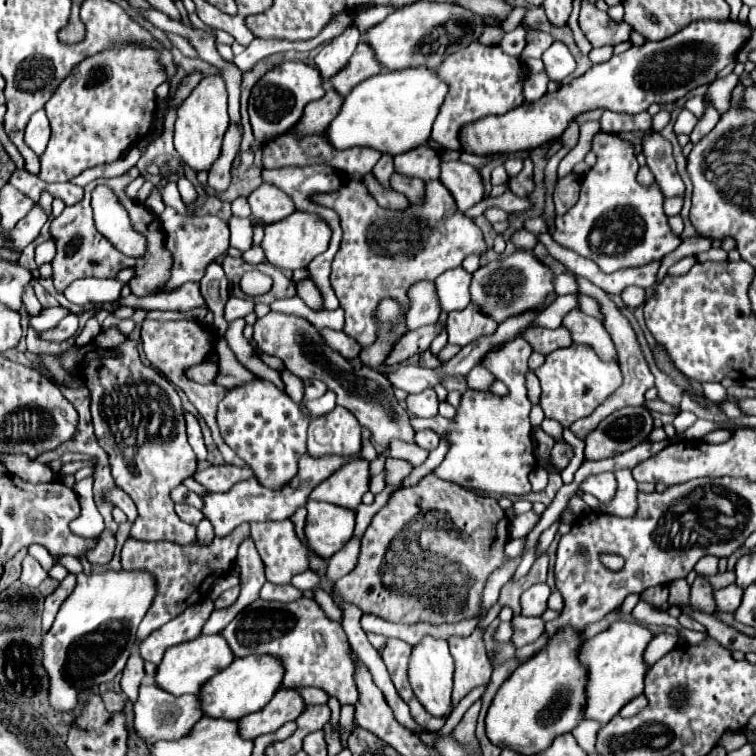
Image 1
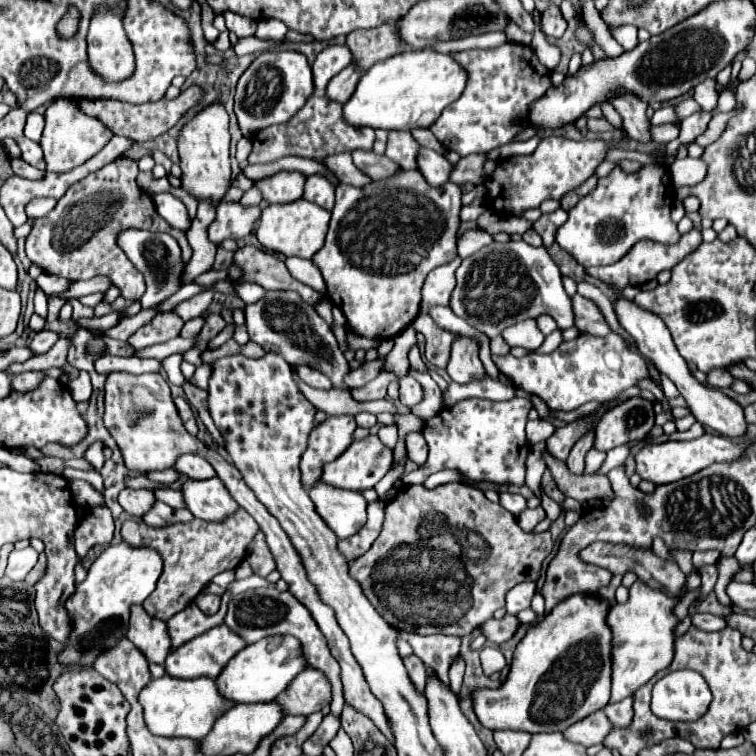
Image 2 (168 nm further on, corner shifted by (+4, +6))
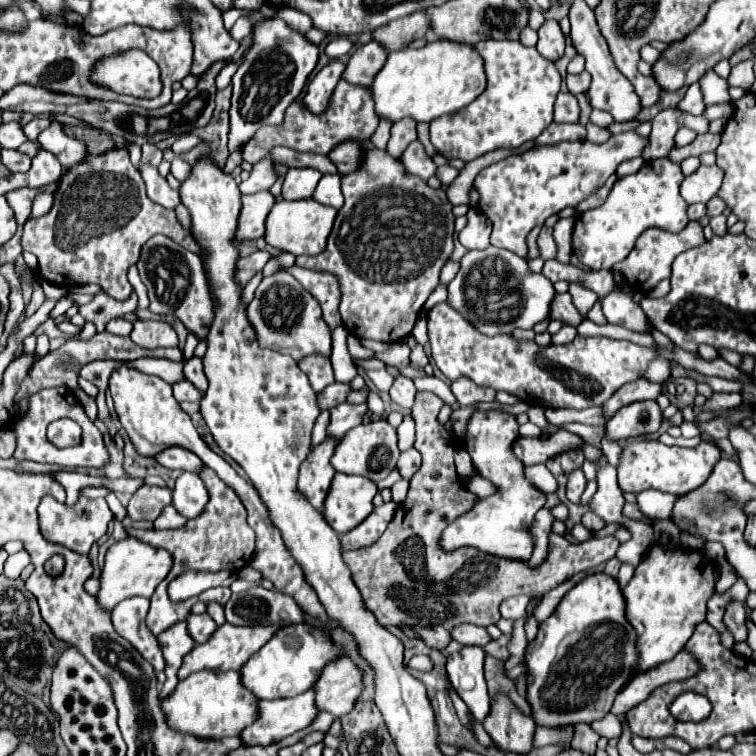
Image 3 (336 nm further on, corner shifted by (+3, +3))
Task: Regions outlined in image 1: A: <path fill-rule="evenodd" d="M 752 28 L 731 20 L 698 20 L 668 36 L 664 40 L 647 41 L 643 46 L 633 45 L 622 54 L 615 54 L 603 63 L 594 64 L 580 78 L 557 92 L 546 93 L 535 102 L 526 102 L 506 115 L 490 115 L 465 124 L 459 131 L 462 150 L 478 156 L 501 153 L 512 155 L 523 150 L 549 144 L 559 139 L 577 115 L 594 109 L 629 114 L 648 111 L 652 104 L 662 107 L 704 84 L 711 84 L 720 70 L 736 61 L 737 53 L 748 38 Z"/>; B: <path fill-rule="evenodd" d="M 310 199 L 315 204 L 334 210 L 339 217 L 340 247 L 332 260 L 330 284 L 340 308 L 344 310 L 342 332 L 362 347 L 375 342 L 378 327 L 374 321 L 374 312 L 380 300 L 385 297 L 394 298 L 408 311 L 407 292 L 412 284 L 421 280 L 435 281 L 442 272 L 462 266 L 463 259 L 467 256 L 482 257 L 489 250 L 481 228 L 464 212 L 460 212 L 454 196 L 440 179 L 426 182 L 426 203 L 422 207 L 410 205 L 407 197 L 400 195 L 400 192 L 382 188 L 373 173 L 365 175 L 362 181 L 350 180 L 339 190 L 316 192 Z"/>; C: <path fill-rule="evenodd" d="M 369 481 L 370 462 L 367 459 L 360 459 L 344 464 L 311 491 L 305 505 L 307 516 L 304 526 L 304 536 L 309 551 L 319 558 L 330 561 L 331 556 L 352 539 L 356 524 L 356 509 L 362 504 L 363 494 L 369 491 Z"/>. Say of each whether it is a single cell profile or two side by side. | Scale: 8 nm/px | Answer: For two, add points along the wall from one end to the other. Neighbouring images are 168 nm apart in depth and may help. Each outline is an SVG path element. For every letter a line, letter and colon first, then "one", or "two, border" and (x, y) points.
A: one
B: two, border (363, 180), (368, 191), (382, 207), (388, 210), (405, 210), (410, 207)
C: two, border (308, 500), (332, 503), (335, 506), (355, 511)

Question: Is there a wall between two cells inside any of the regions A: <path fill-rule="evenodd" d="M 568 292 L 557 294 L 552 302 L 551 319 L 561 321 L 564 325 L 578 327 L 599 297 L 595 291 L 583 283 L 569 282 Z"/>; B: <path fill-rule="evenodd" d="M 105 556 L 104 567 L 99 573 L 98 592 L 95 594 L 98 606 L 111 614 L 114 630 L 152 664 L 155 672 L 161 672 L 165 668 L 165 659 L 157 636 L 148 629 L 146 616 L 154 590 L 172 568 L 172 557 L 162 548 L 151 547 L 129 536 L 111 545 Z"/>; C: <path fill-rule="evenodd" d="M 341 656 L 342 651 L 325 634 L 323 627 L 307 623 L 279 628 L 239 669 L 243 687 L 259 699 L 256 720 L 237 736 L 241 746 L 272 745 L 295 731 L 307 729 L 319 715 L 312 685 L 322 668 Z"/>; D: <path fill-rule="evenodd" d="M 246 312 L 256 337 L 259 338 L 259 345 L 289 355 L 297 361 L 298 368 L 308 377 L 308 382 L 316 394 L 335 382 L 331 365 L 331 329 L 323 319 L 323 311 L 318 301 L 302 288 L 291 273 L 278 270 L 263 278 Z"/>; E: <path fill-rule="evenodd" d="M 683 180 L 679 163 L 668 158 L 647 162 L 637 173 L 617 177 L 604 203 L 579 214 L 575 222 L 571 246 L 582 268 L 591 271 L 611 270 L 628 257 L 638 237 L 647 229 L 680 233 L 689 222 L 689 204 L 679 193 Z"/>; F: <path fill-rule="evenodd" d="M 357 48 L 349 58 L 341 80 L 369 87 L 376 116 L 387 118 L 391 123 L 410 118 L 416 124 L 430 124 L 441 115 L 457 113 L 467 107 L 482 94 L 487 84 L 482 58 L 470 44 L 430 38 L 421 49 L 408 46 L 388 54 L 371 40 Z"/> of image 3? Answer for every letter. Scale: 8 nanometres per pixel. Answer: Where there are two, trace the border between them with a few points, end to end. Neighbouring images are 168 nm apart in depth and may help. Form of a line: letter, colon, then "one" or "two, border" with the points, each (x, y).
A: two, border (569, 292), (573, 304), (583, 317)
B: two, border (149, 599), (144, 596), (128, 597), (122, 600), (111, 613)
C: two, border (311, 688), (295, 696), (259, 700)
D: two, border (330, 358), (322, 354), (313, 353), (304, 356), (297, 362)
E: one
F: two, border (388, 54), (385, 62), (373, 77), (373, 81), (369, 85), (370, 87)

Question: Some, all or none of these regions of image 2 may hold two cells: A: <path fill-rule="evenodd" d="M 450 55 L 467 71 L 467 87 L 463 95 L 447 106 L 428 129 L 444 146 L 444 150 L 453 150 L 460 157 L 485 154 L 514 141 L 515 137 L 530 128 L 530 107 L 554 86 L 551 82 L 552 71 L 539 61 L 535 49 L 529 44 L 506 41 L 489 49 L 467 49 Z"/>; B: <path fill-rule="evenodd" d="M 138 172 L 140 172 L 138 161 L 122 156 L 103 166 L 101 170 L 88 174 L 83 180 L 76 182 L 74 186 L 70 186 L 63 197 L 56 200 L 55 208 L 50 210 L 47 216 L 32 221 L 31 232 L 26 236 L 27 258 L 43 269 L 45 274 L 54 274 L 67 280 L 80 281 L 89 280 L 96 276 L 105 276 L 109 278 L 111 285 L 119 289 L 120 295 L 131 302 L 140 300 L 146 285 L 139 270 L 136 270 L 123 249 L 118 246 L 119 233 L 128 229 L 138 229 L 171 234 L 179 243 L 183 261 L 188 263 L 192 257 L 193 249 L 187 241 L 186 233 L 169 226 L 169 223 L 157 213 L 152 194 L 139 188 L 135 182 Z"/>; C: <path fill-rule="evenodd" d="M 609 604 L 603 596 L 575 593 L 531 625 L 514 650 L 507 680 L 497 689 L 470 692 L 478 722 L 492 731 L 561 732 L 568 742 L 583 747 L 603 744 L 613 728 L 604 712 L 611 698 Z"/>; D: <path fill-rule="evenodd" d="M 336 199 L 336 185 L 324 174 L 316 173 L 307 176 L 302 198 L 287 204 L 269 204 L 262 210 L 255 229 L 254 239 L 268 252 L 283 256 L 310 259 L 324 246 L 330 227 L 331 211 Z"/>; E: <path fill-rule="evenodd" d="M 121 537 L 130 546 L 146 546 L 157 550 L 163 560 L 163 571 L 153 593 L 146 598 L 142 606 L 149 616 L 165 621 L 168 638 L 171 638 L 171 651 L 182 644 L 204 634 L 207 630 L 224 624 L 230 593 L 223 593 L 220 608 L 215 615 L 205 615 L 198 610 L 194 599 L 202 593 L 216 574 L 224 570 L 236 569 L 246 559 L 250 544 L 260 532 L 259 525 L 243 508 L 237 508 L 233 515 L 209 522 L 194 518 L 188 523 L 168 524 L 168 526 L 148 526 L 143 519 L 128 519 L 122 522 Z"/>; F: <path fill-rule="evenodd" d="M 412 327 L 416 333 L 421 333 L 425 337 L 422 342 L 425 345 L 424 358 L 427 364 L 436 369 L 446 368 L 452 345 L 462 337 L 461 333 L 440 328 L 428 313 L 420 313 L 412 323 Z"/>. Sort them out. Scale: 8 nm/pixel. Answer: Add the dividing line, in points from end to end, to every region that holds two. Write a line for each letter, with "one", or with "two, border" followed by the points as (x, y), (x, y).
A: one
B: one
C: two, border (603, 709), (601, 708), (582, 717), (569, 725), (562, 733)
D: two, border (302, 197), (316, 203), (330, 211)
E: two, border (192, 601), (179, 611), (165, 621)
F: one

